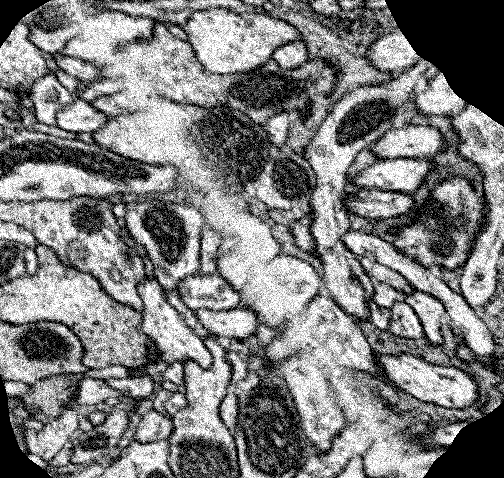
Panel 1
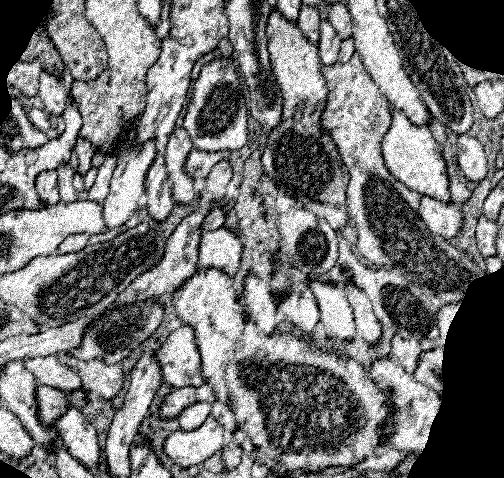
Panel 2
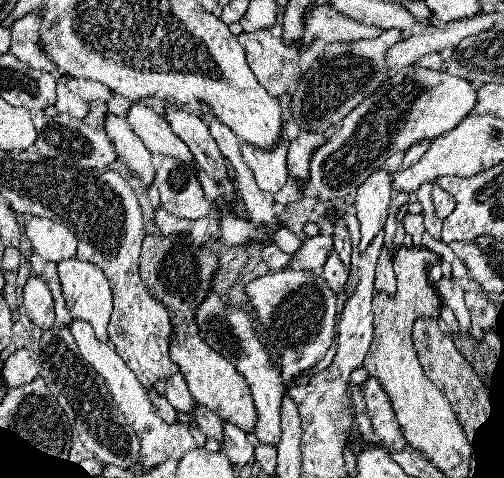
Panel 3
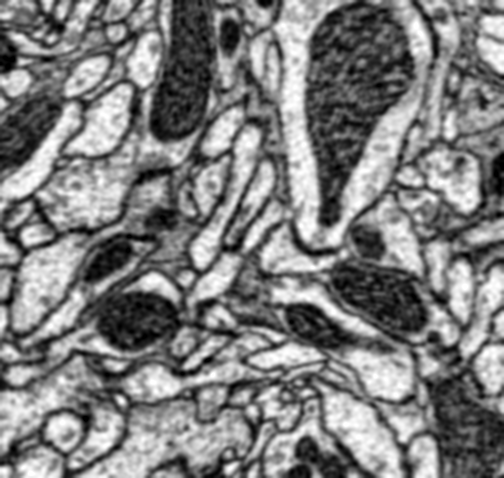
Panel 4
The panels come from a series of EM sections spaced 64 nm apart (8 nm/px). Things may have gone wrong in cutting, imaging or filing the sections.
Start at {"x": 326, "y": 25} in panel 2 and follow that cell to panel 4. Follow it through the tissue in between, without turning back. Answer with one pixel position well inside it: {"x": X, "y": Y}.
{"x": 38, "y": 234}

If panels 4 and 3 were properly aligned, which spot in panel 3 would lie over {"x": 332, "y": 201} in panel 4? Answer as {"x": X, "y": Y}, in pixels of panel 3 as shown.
{"x": 236, "y": 86}

